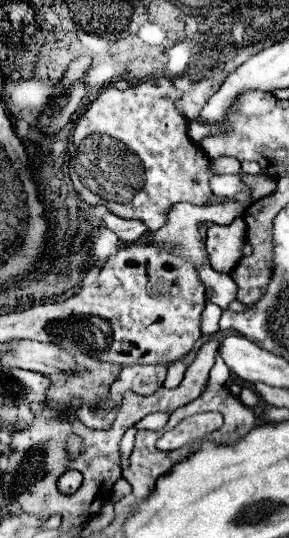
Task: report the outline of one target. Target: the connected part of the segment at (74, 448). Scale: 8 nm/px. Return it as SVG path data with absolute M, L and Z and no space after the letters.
M77 434L69 436L69 440L67 440L67 454L71 456L71 460L75 460L75 456L81 454L81 444L83 444L81 436L77 436Z

